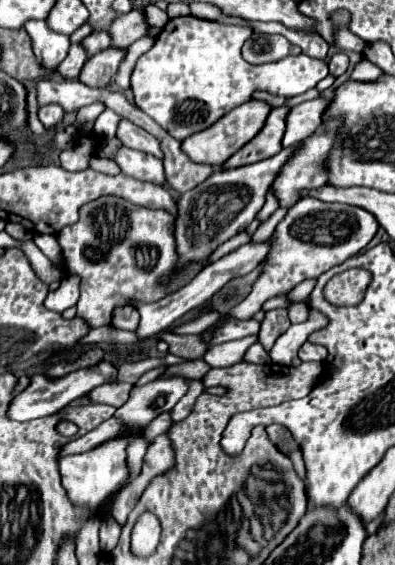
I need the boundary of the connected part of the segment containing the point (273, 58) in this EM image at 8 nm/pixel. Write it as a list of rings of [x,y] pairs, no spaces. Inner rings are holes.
[[[253,34],[243,44],[243,58],[249,64],[265,64],[265,62],[277,62],[285,56],[299,54],[299,46],[293,46],[285,36],[281,34]]]

